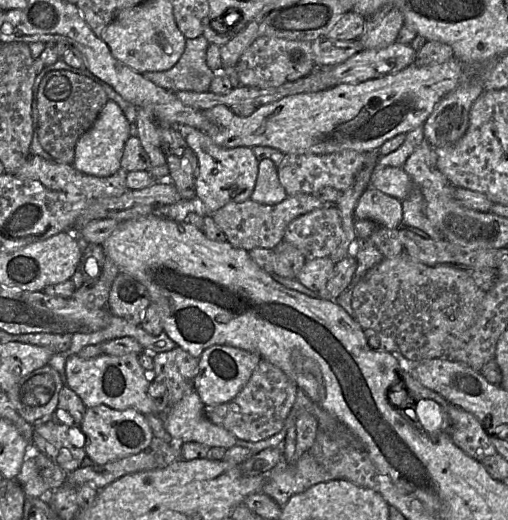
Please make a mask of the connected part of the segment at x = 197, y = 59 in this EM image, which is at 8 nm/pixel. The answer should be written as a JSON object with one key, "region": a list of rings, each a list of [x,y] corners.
{"region":[[[203,34],[187,39],[182,56],[172,68],[142,75],[155,85],[171,92],[209,92],[211,82],[216,76],[216,72],[210,69],[206,62],[209,44]]]}

